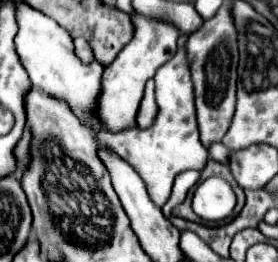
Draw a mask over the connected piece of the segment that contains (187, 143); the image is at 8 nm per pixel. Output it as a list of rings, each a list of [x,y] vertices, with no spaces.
[[[180,35],[176,55],[164,63],[154,81],[156,81],[156,101],[158,101],[158,115],[156,121],[148,129],[138,127],[129,128],[120,133],[98,133],[100,141],[114,149],[120,157],[124,157],[138,173],[144,177],[146,189],[150,193],[153,203],[162,207],[170,197],[174,177],[188,169],[204,169],[208,161],[208,151],[200,143],[198,137],[198,123],[196,123],[196,107],[194,107],[194,85],[190,77],[190,65],[186,59],[186,45],[188,35]]]

